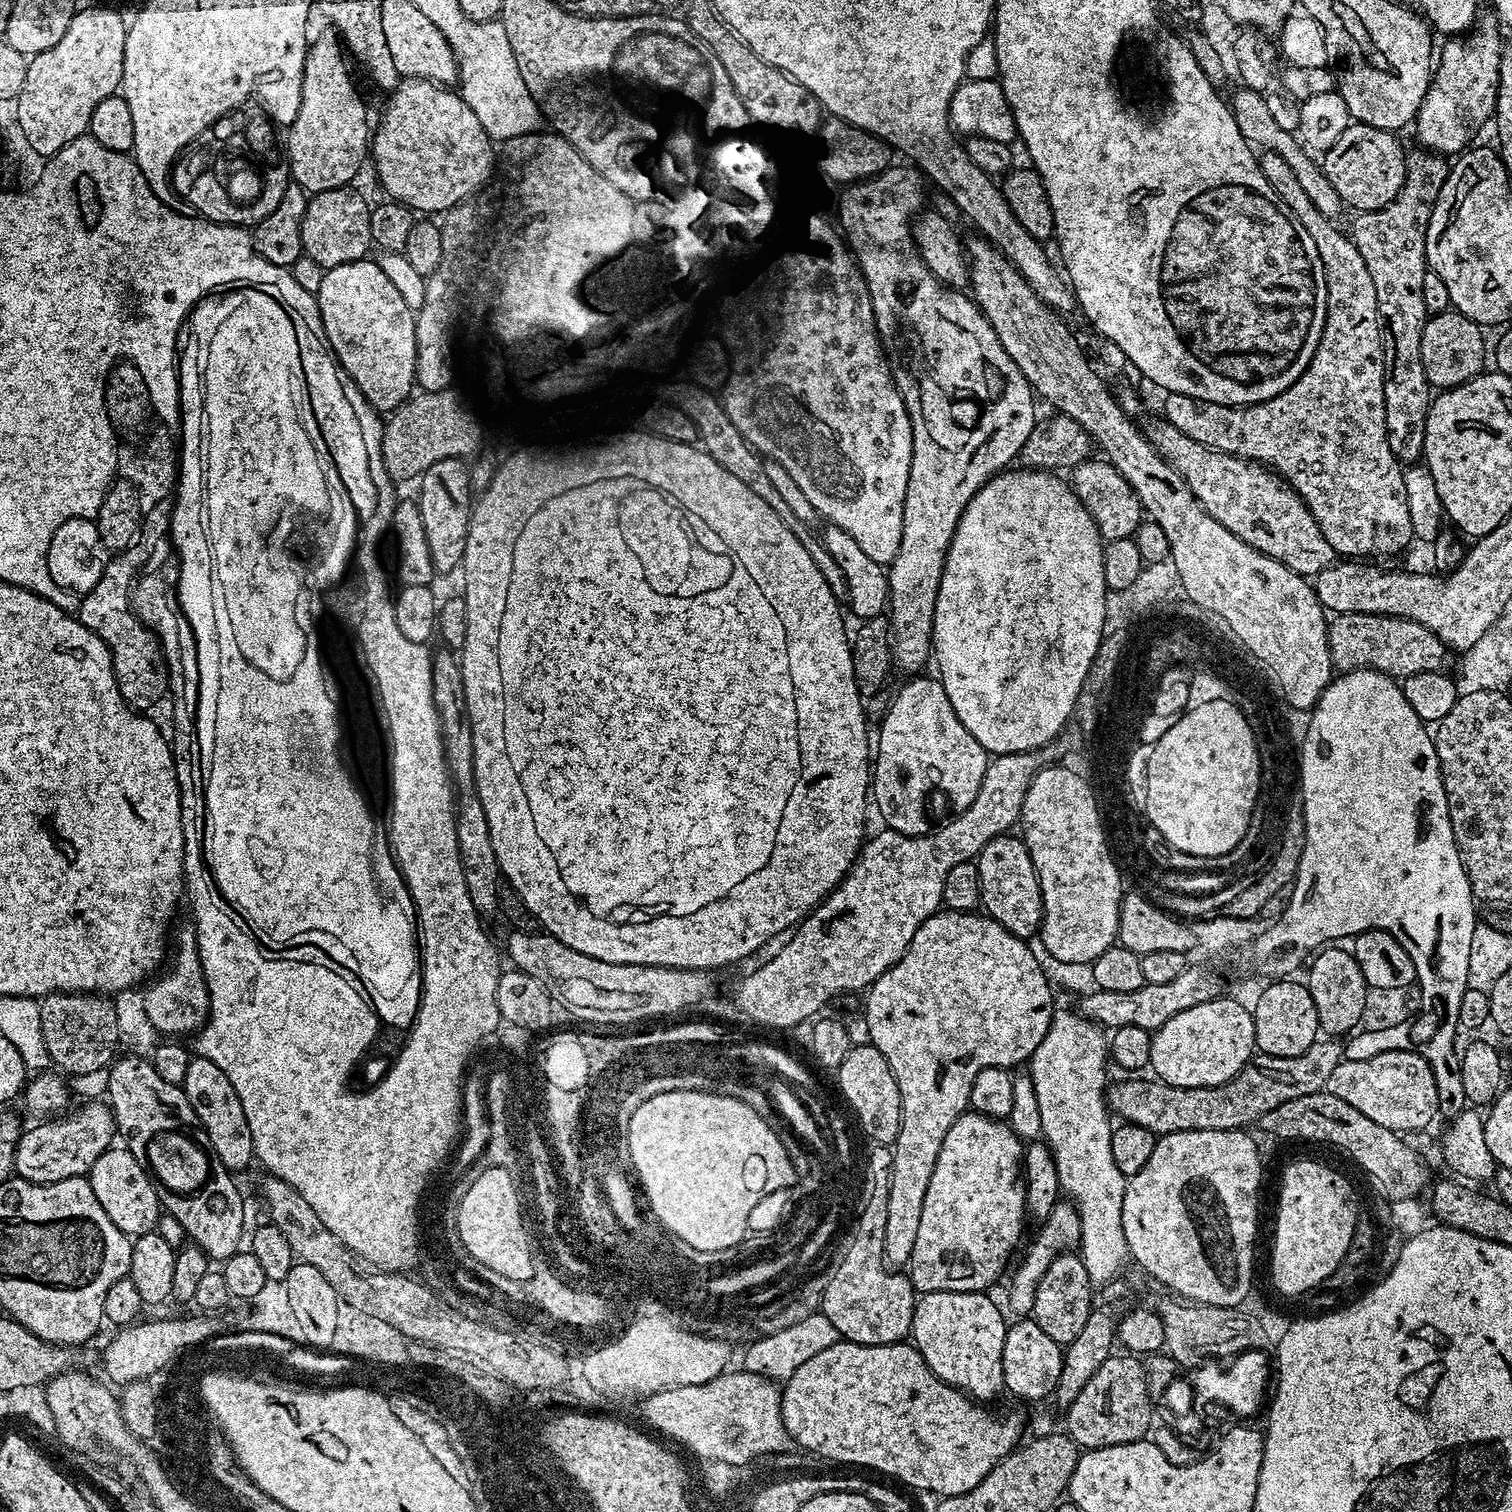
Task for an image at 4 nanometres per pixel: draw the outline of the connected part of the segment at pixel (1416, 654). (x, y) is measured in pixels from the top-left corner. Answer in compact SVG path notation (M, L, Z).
M1341 612L1328 622L1328 645L1332 667L1343 674L1369 668L1393 678L1439 672L1445 667L1446 645L1426 626L1401 616Z

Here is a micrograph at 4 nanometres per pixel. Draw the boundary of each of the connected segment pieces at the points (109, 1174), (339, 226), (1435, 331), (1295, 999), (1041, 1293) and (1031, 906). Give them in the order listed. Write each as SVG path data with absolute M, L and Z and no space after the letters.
M113 1146L105 1150L98 1158L98 1162L94 1162L94 1166L88 1172L86 1179L94 1190L94 1198L98 1198L102 1210L106 1210L106 1218L110 1218L110 1222L114 1222L114 1226L118 1226L118 1230L122 1230L128 1237L141 1236L153 1231L159 1225L162 1209L156 1188L152 1184L152 1178L148 1171L140 1165L138 1158L134 1158L134 1154L128 1152L127 1147Z
M351 187L317 192L311 197L302 218L300 247L303 255L314 258L325 270L365 259L373 247L370 234L369 201L364 201Z
M1455 310L1437 312L1429 315L1424 322L1422 330L1422 370L1426 370L1426 378L1429 385L1436 390L1447 390L1457 388L1459 384L1470 382L1475 376L1485 371L1484 364L1484 336L1481 325L1476 324L1470 318Z
M1281 978L1269 983L1269 988L1257 998L1256 1008L1251 1009L1256 1047L1265 1056L1297 1056L1318 1038L1320 1023L1314 1010L1314 998L1310 998L1303 983L1295 984L1294 981Z
M1079 1255L1057 1256L1038 1283L1031 1319L1035 1320L1043 1333L1048 1334L1054 1342L1067 1346L1081 1333L1082 1326L1086 1325L1088 1315L1094 1309L1092 1292L1094 1292L1094 1285L1090 1282L1084 1261Z
M1005 834L986 842L986 846L976 857L978 866L978 878L980 879L980 903L983 911L997 920L1010 934L1014 934L1018 939L1028 942L1039 933L1040 924L1044 920L1044 903L1040 893L1040 880L1036 876L1036 867L1030 858L1030 850L1024 845L1023 839L1016 834Z

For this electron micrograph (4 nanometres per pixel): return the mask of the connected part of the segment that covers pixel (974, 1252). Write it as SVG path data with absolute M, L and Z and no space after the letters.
M965 1111L942 1142L926 1198L922 1198L922 1218L914 1250L906 1265L907 1275L917 1293L984 1292L1004 1272L1012 1251L1020 1244L1024 1232L1024 1186L1022 1183L1022 1141L1011 1126L980 1112Z

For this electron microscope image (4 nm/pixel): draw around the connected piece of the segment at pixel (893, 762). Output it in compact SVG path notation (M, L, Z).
M920 674L909 684L900 688L900 693L892 700L884 721L880 724L880 737L874 740L874 763L870 768L870 796L874 808L880 811L887 827L893 832L901 832L907 836L924 836L930 831L928 824L928 808L924 803L928 795L937 788L956 810L971 806L974 798L978 798L978 786L986 774L986 766L990 753L958 722L958 714L954 714L954 706L950 706L950 698L946 698L946 690L939 679Z

